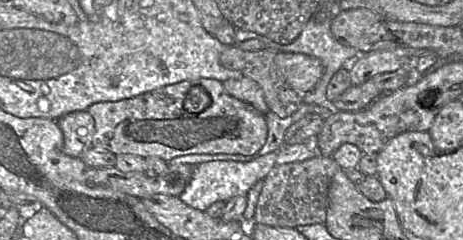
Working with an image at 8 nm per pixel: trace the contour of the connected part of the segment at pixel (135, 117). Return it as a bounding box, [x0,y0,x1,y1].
[87,78,268,162]

